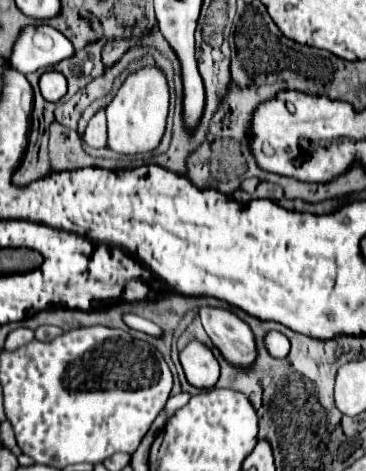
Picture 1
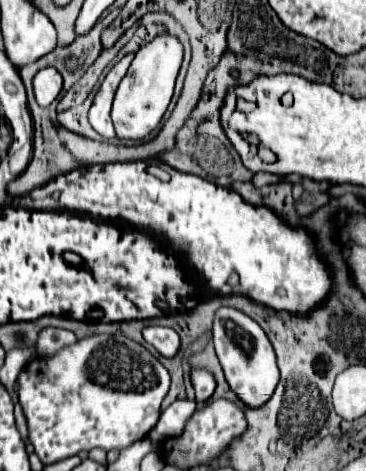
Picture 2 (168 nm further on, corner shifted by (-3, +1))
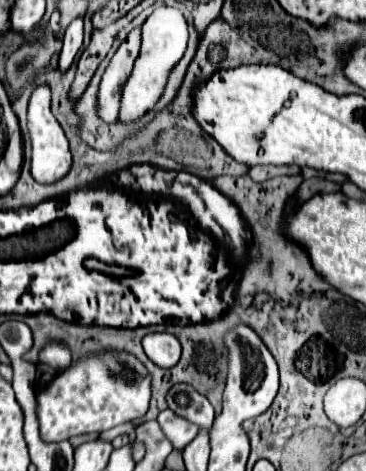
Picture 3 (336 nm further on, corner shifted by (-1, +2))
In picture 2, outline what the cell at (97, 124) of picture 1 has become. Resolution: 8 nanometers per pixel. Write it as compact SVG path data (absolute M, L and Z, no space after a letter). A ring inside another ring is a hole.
M130 52L122 60L118 60L112 66L112 70L106 74L98 94L94 96L94 102L92 102L92 108L90 108L90 124L104 138L114 138L116 136L112 120L110 120L110 108L112 108L116 88L118 88L120 80L124 78L124 74L126 74L132 60L134 60L134 52Z

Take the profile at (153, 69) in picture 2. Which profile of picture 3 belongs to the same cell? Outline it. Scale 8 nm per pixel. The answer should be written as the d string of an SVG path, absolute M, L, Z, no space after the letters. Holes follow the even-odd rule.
M166 5L156 7L154 13L142 25L142 49L134 63L130 79L122 87L122 99L120 99L120 111L118 111L120 123L124 123L124 125L136 123L148 111L154 109L154 105L160 101L160 97L164 93L170 71L182 59L182 55L186 51L186 43L188 43L188 25L186 25L186 19L182 17L180 9L166 7Z

